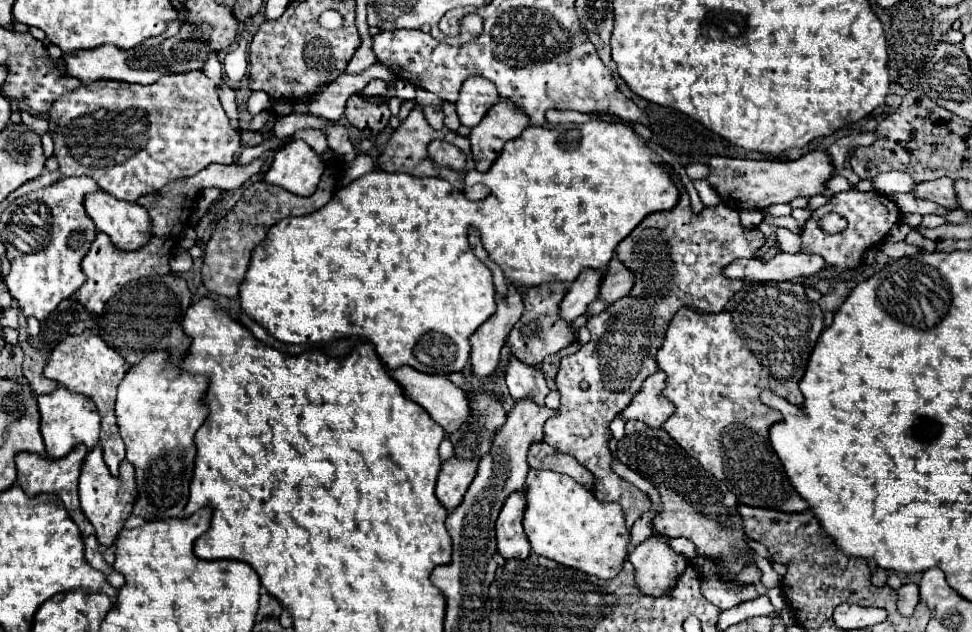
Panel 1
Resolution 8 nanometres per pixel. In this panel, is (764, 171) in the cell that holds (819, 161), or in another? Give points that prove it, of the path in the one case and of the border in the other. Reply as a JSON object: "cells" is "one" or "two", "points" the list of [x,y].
{"cells":"one","points":[[803,178]]}

